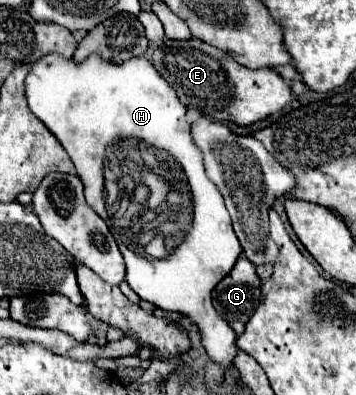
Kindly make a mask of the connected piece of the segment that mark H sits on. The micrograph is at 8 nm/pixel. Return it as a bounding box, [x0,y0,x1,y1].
[26,55,242,369]

